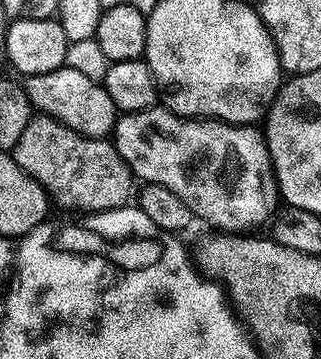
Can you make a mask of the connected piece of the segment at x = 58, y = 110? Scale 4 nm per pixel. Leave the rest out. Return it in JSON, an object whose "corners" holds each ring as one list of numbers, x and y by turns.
{"corners":[[69,66,54,72,37,74,34,82,40,89,39,113,49,114,51,118,78,132,83,138,108,138,111,135,116,126,118,111,104,85,90,80,90,76,82,76,82,72,74,72,74,68]]}

